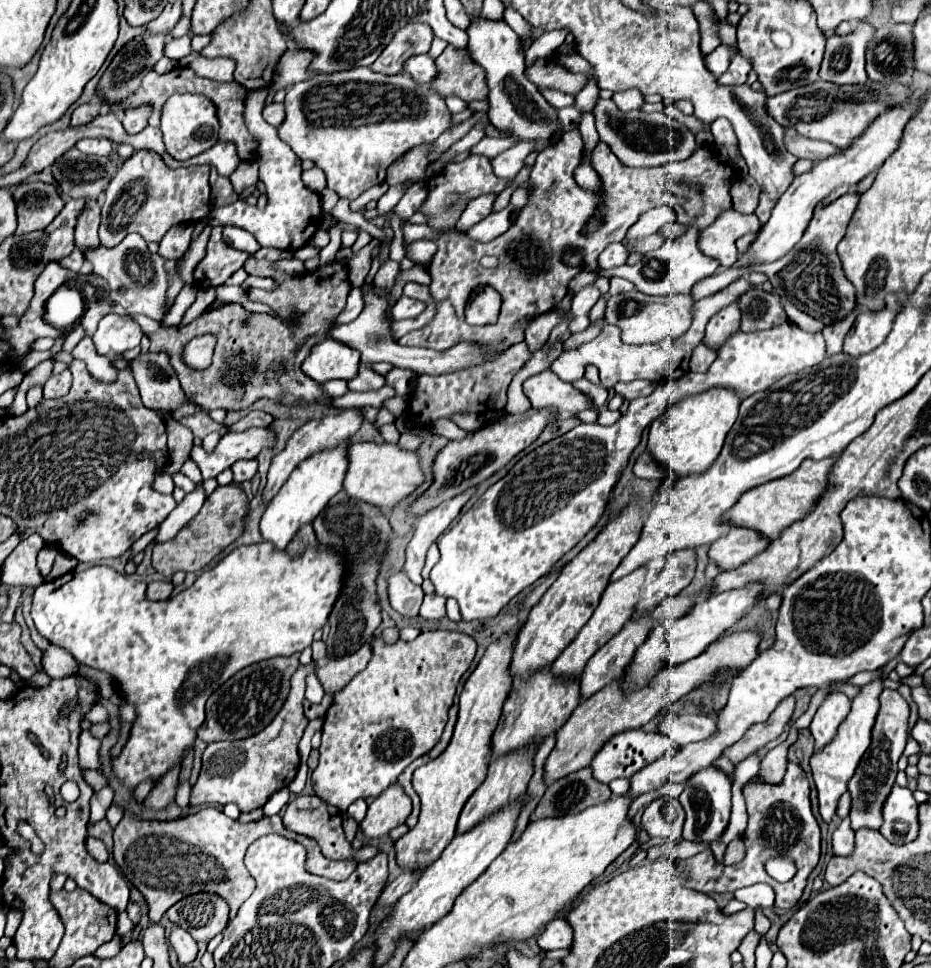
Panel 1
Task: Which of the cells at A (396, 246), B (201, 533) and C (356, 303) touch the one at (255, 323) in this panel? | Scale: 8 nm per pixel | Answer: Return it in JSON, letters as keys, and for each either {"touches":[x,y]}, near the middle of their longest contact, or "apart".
{"A":"apart","B":"apart","C":{"touches":[344,307]}}

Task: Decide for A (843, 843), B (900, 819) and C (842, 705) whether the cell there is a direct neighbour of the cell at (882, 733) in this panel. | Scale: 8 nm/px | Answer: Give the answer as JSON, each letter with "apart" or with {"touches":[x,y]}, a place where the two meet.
{"A":{"touches":[851,824]},"B":{"touches":[882,805]},"C":"apart"}

